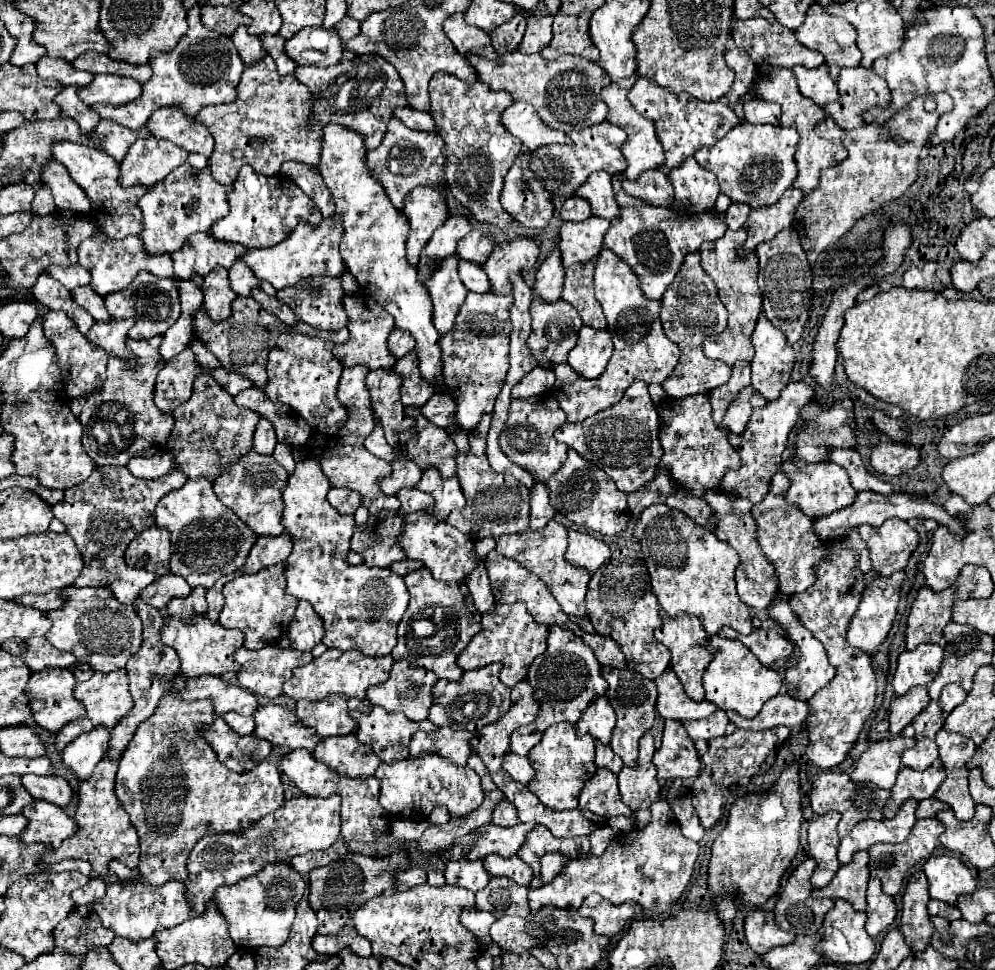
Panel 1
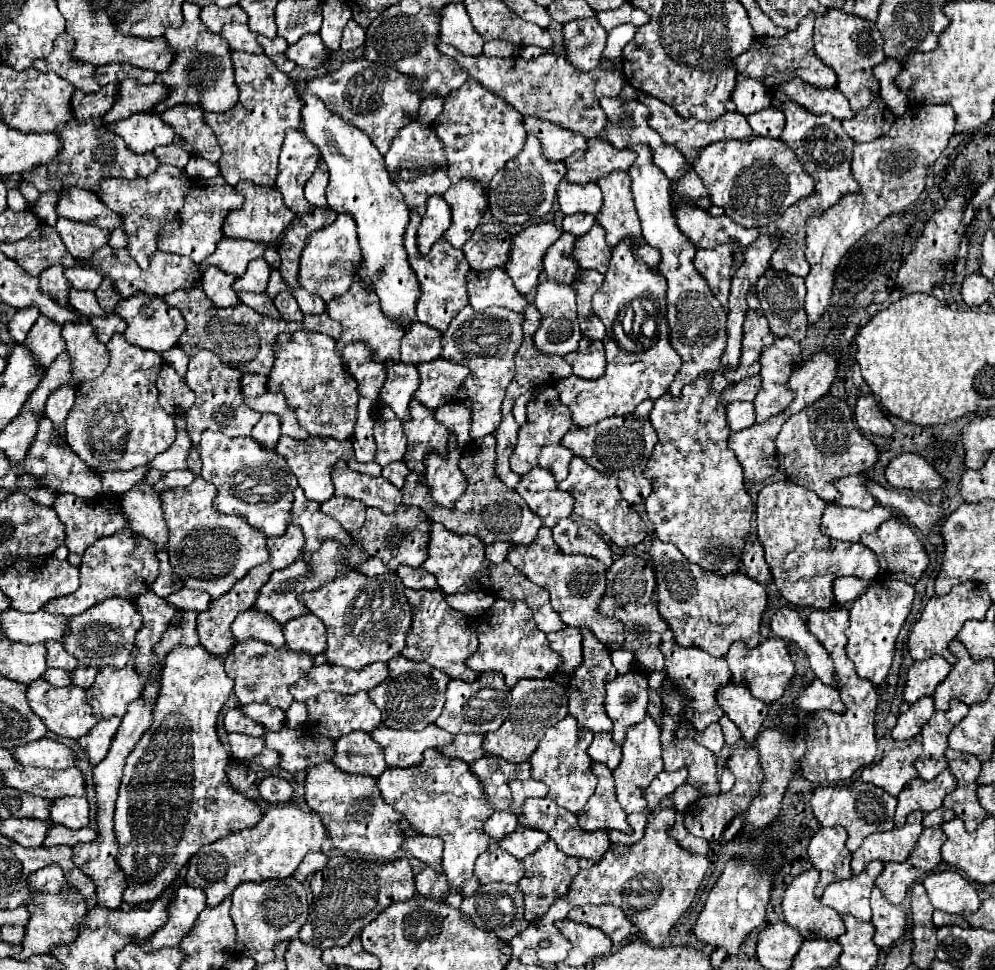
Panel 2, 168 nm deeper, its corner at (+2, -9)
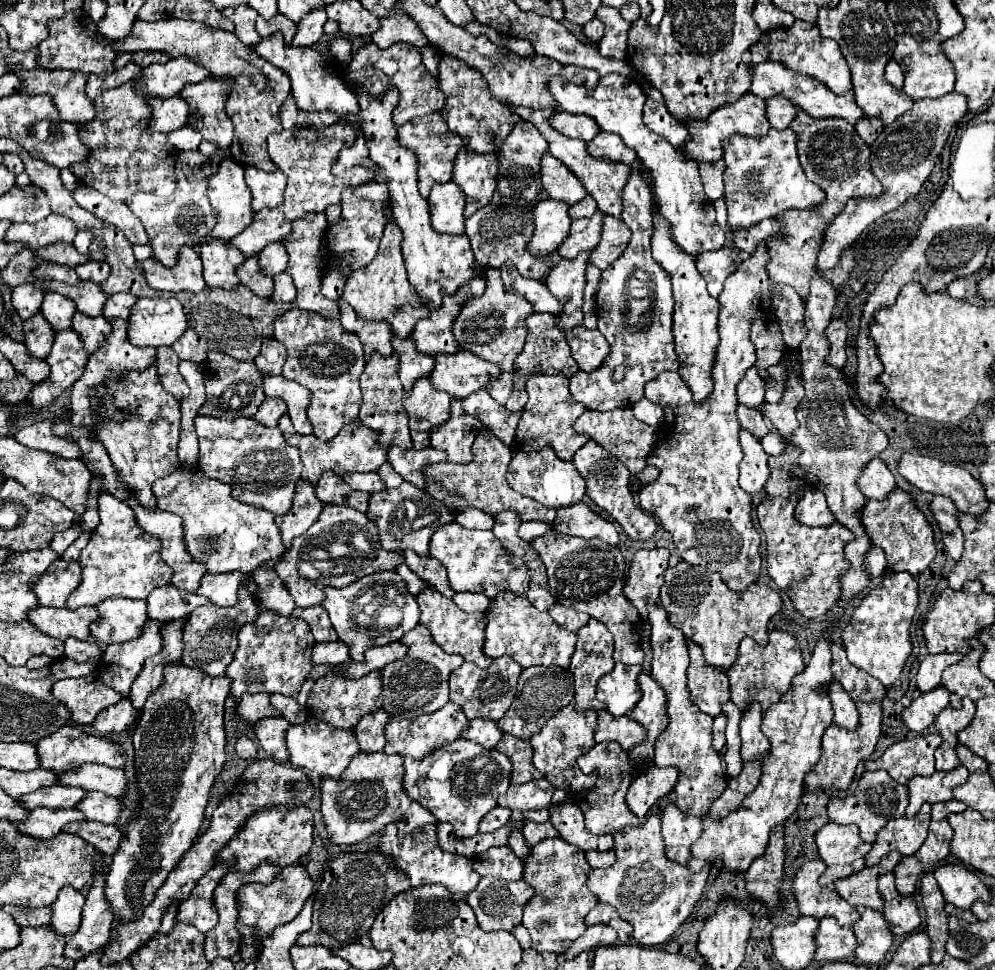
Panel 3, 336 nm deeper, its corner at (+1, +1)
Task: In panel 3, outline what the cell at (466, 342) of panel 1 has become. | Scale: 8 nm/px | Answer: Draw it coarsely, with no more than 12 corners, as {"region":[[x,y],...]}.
{"region":[[487,271],[453,321],[461,349],[495,363],[483,389],[505,405],[533,307]]}

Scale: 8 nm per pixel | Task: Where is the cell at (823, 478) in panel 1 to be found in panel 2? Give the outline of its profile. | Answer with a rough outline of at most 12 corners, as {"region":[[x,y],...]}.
{"region":[[864,475],[838,479],[836,503],[872,509],[876,497],[864,487]]}

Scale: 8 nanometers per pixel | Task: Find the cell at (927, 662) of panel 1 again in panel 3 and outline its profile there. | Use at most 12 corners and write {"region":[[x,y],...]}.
{"region":[[927,655],[917,671],[917,689],[927,693],[941,683],[945,667],[963,655]]}

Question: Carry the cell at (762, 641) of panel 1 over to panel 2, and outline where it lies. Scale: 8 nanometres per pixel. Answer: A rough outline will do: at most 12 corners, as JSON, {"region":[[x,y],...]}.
{"region":[[768,637],[756,649],[732,643],[726,661],[734,683],[772,705],[794,663],[786,643]]}

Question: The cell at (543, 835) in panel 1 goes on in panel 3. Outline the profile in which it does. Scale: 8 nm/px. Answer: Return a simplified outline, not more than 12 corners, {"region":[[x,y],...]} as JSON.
{"region":[[563,837],[531,847],[523,927],[537,953],[585,933],[597,897]]}

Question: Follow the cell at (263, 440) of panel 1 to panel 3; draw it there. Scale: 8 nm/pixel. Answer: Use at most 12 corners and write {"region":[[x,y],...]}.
{"region":[[265,399],[253,419],[277,427],[287,411],[285,401]]}

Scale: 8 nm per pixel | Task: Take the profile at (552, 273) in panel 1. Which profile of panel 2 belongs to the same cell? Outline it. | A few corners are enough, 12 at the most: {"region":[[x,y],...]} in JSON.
{"region":[[578,235],[562,237],[546,251],[548,279],[572,283],[580,269],[572,253]]}

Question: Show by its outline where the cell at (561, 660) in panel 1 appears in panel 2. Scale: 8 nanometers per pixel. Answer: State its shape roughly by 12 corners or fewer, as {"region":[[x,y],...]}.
{"region":[[576,627],[548,633],[562,657],[558,683],[568,685],[582,661],[582,633]]}

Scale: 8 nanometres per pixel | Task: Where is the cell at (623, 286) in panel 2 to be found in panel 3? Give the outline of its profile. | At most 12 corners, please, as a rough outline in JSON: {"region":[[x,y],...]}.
{"region":[[651,189],[623,193],[631,229],[601,275],[599,369],[571,395],[611,411],[677,371],[671,279],[651,257]]}

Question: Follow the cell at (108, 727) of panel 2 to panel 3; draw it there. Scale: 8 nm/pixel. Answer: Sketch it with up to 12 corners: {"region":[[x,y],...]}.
{"region":[[129,699],[103,709],[91,729],[111,735],[137,719]]}

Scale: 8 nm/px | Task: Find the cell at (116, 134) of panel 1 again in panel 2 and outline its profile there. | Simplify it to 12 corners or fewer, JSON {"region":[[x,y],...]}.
{"region":[[154,111],[110,123],[132,151],[170,145],[172,127]]}

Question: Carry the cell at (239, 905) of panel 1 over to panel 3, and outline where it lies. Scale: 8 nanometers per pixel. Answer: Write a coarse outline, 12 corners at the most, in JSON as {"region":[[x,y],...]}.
{"region":[[301,865],[237,891],[239,921],[261,941],[315,889]]}

